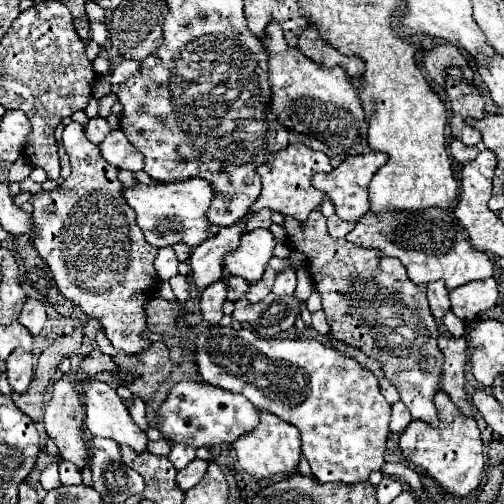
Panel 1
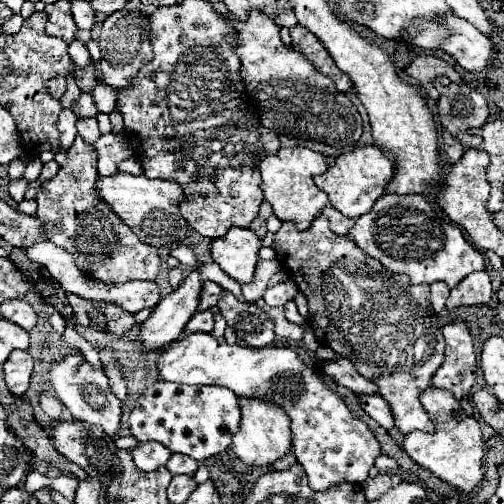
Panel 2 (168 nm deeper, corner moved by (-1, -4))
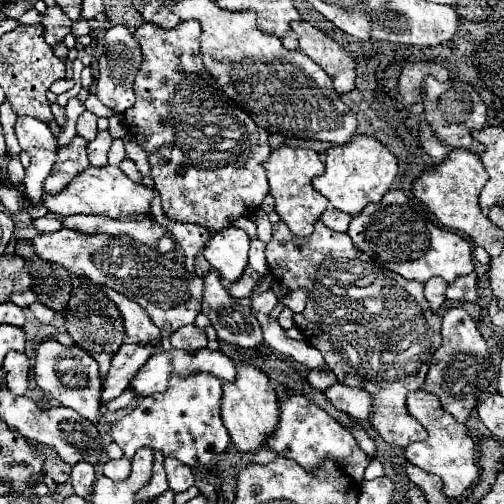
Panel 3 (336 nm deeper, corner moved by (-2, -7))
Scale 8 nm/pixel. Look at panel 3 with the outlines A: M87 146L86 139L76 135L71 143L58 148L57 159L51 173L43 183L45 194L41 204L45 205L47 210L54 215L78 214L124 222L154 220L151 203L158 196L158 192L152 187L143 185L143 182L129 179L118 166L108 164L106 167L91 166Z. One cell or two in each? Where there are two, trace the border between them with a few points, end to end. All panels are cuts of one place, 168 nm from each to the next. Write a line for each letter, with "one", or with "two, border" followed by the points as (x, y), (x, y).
A: two, border (90, 166), (57, 194), (45, 193)

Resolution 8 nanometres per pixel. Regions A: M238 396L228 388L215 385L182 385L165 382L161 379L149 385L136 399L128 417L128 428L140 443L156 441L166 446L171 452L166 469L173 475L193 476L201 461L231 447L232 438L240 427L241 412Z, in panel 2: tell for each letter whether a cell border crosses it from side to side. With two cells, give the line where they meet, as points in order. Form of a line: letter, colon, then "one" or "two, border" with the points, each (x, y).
A: two, border (171, 454), (176, 452), (185, 454), (198, 463)

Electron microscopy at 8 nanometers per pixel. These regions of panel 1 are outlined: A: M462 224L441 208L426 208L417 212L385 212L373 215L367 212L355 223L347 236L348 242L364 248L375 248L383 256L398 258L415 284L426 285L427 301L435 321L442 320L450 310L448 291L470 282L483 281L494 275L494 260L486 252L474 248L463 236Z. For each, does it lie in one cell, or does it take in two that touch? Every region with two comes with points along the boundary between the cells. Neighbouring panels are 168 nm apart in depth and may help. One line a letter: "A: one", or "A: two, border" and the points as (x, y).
A: two, border (425, 284), (439, 279), (447, 291)

